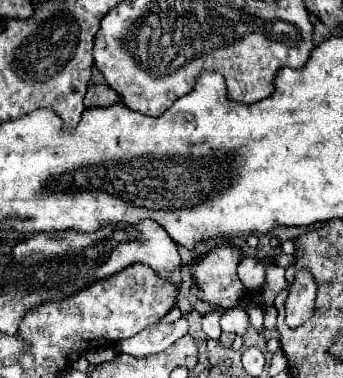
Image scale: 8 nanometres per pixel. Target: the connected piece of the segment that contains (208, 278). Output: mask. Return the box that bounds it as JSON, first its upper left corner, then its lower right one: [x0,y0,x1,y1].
[191,246,243,308]

